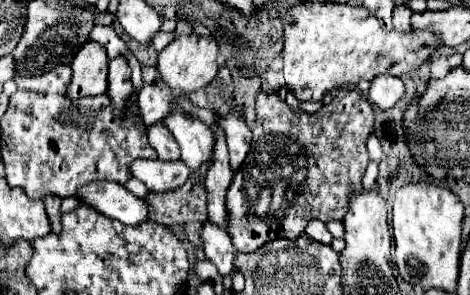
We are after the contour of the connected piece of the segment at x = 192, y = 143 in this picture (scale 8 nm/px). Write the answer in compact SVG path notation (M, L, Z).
M181 109L165 117L163 121L179 143L181 159L189 169L199 169L203 163L211 161L215 147L215 135L211 127L207 127L201 119L185 115Z

